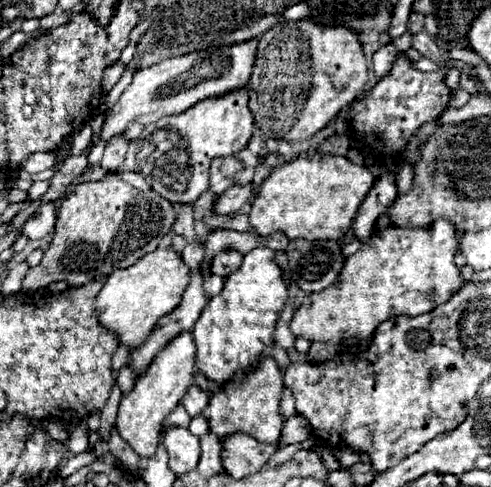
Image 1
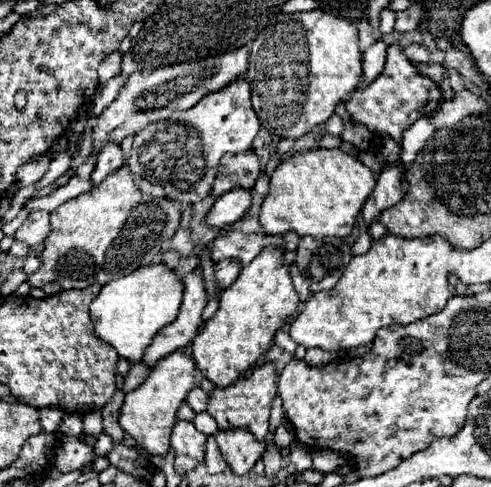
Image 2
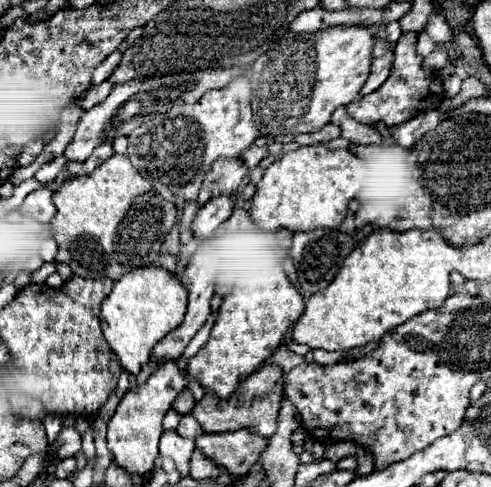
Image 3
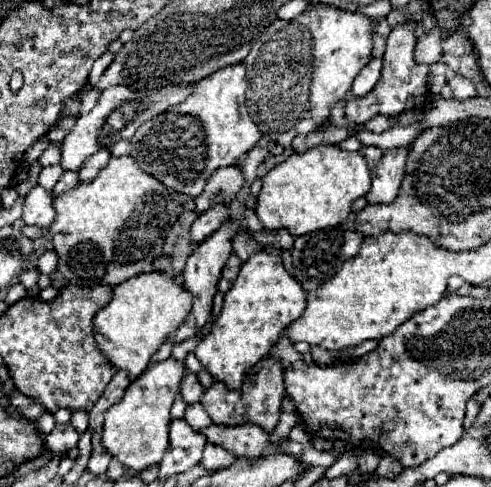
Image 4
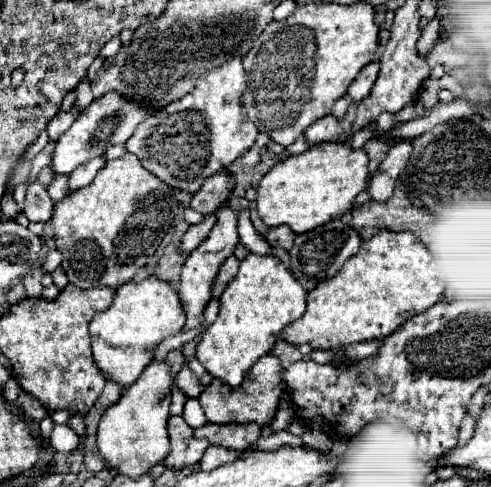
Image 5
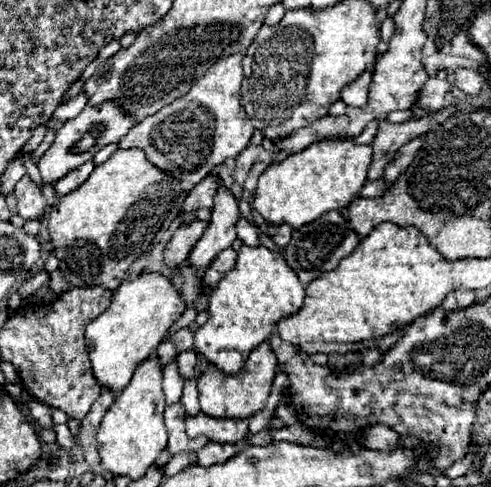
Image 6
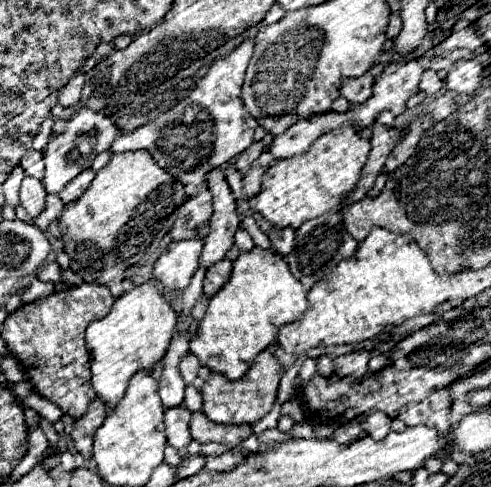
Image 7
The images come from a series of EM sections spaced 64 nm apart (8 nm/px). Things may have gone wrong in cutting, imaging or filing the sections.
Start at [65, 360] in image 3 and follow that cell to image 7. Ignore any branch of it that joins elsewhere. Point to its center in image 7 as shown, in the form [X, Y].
[48, 335]

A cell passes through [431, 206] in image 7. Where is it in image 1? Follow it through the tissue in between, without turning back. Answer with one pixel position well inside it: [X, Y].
[470, 170]

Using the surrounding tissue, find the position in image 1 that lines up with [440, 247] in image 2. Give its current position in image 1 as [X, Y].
[443, 237]

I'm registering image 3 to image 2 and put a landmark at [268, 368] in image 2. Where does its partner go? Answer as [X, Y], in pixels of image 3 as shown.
[274, 371]

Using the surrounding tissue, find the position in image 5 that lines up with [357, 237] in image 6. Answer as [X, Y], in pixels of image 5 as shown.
[356, 240]

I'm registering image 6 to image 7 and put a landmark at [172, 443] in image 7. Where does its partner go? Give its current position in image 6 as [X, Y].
[170, 436]

